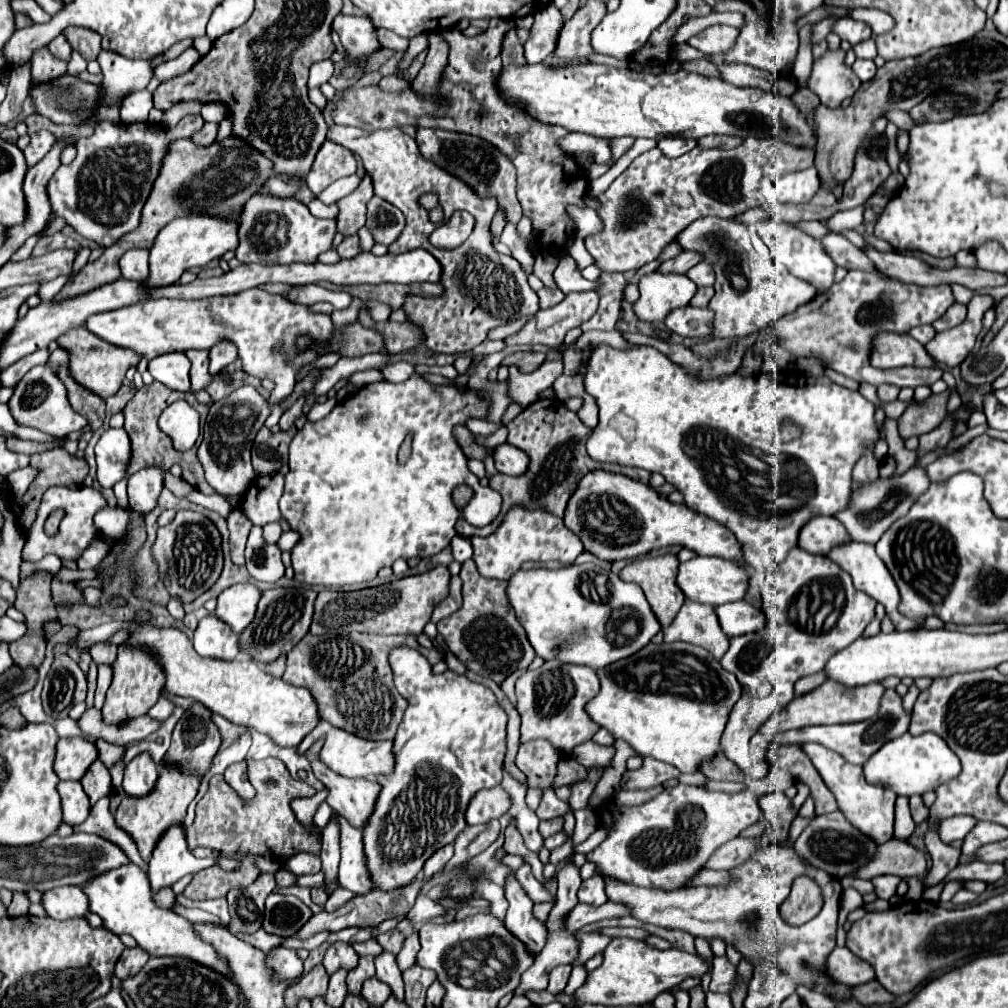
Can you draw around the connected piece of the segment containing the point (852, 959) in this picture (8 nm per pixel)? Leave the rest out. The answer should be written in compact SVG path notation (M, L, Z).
M835 948L831 952L827 972L831 972L831 978L847 986L859 986L875 980L875 970L869 966L869 962L857 958L849 948Z

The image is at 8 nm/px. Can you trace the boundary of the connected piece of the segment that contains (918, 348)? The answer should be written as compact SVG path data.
M881 332L873 338L869 362L873 368L881 370L899 366L935 366L923 344L915 342L909 334L895 332Z

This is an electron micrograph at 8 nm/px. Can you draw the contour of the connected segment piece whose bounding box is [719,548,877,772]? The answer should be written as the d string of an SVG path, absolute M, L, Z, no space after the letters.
M793 548L777 572L769 574L763 590L763 614L767 624L759 632L729 638L729 650L721 666L735 674L741 684L741 698L729 714L721 752L741 770L753 766L749 740L769 714L783 710L795 698L795 682L825 668L831 654L855 642L875 618L877 602L855 590L851 576L827 556L815 556Z

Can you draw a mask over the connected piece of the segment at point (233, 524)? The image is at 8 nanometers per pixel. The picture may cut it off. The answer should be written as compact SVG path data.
M233 512L227 520L229 524L229 548L231 548L231 560L237 566L245 564L244 551L251 530L251 522L247 522L247 518L243 518L239 512Z

